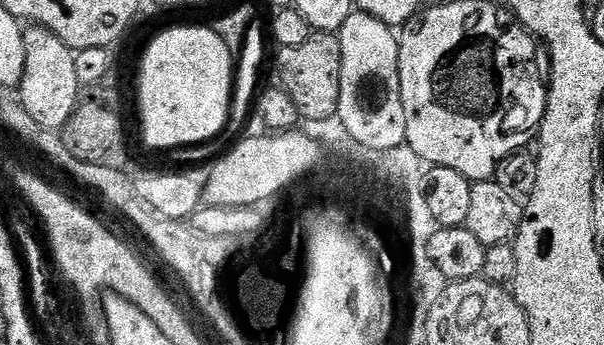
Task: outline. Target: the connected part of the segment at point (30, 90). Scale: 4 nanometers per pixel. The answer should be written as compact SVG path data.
M32 25L24 31L24 70L18 86L18 102L30 113L31 118L43 128L60 131L70 119L82 87L74 72L76 53L58 35L40 25Z

